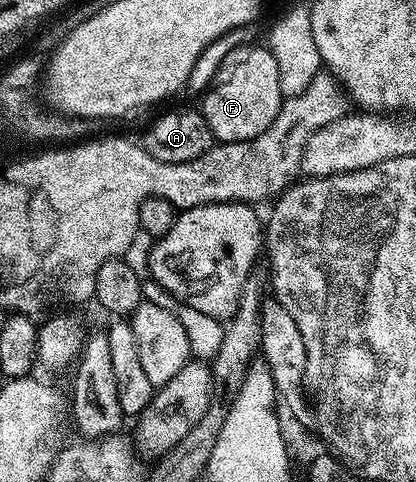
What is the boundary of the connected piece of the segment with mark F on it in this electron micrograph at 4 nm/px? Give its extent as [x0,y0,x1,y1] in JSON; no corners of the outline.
[202,47,284,142]

